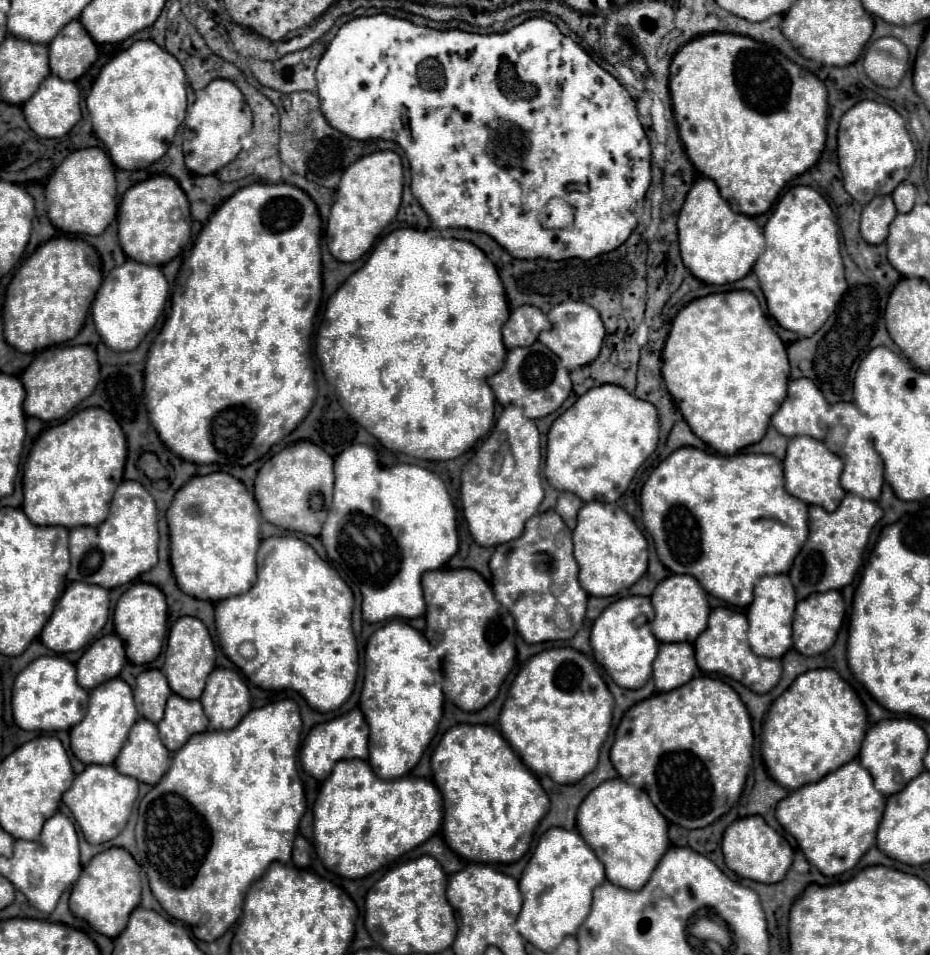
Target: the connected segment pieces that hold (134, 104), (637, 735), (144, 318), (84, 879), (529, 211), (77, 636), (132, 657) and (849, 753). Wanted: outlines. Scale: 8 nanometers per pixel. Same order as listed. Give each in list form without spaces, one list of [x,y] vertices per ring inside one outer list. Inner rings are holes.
[[[137,41],[101,69],[85,103],[93,131],[97,127],[95,135],[105,143],[115,167],[125,171],[145,169],[167,153],[177,127],[185,119],[185,71],[155,41]]]
[[[697,675],[671,693],[655,693],[623,715],[611,763],[623,781],[649,795],[667,821],[701,829],[737,803],[751,767],[751,745],[751,717],[739,695],[721,679]]]
[[[127,259],[121,267],[115,267],[103,279],[93,301],[91,315],[99,337],[113,351],[133,351],[157,323],[167,297],[169,283],[159,267]]]
[[[111,847],[99,855],[95,855],[87,867],[83,867],[81,877],[73,885],[69,907],[71,913],[83,921],[87,921],[97,933],[105,937],[117,937],[125,927],[131,911],[141,901],[141,877],[139,865],[129,855],[129,851]]]
[[[385,13],[371,17],[357,17],[345,23],[335,35],[335,39],[329,43],[327,51],[323,53],[317,65],[315,81],[317,81],[317,95],[321,101],[323,115],[327,117],[331,127],[339,129],[341,133],[357,141],[391,139],[401,145],[411,167],[411,191],[425,209],[425,213],[429,215],[431,227],[435,229],[465,227],[471,231],[487,233],[515,259],[551,259],[551,261],[561,261],[571,257],[593,259],[625,243],[627,237],[637,227],[639,217],[643,215],[643,201],[647,187],[651,183],[651,147],[643,131],[643,125],[639,123],[635,101],[613,75],[601,69],[573,39],[565,37],[551,21],[543,17],[527,19],[507,33],[491,33],[491,35],[465,33],[459,29],[435,31],[429,27],[417,27],[407,19],[397,19]],[[551,197],[561,197],[573,207],[575,211],[573,227],[545,229],[543,225],[539,225],[539,211]]]
[[[69,583],[63,597],[57,601],[55,611],[51,619],[47,621],[41,641],[45,647],[49,647],[55,653],[69,653],[69,651],[79,651],[85,645],[89,645],[99,631],[105,627],[109,619],[109,591],[99,587],[99,585],[87,585],[87,583]]]
[[[149,583],[131,585],[115,605],[113,613],[115,633],[125,643],[125,653],[133,665],[145,665],[157,659],[167,635],[167,603],[159,587]]]
[[[811,669],[801,673],[789,689],[771,705],[765,723],[763,723],[763,741],[761,741],[761,755],[769,769],[769,775],[785,789],[799,789],[807,783],[817,783],[827,773],[839,769],[841,765],[853,761],[859,755],[861,741],[868,728],[868,714],[865,713],[859,697],[845,683],[837,671],[833,669]]]

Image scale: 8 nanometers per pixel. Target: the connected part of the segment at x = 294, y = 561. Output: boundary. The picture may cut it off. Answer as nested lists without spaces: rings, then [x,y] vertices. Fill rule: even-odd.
[[[269,537],[257,553],[257,583],[243,595],[229,597],[215,607],[217,637],[223,653],[257,687],[267,691],[293,689],[319,713],[339,709],[357,679],[357,643],[351,629],[353,591],[313,547],[297,537]]]

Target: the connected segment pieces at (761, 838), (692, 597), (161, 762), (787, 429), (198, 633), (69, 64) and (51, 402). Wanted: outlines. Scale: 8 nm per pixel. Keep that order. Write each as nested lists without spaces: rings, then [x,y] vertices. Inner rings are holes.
[[[759,815],[733,821],[723,835],[723,847],[721,849],[725,855],[725,865],[733,873],[737,873],[739,877],[745,877],[745,879],[759,881],[759,883],[783,881],[787,875],[787,869],[793,863],[791,845],[779,833],[775,833]]]
[[[669,575],[655,587],[651,595],[651,603],[655,609],[651,633],[657,637],[659,643],[679,643],[679,641],[693,643],[699,637],[699,633],[707,629],[707,617],[709,617],[707,593],[699,585],[699,581],[695,581],[695,577]]]
[[[139,719],[127,737],[115,767],[119,773],[135,777],[139,783],[157,785],[169,769],[169,761],[169,751],[159,739],[157,725]]]
[[[793,379],[785,401],[771,419],[771,425],[785,437],[807,435],[823,441],[827,427],[821,417],[827,409],[829,403],[811,379]]]
[[[179,617],[169,631],[163,673],[171,685],[171,691],[183,699],[199,699],[205,689],[205,679],[215,667],[215,645],[207,627],[195,617]]]
[[[71,21],[49,43],[49,59],[53,75],[75,81],[95,63],[97,45],[79,21]]]
[[[91,345],[77,347],[49,347],[37,355],[37,359],[20,377],[25,387],[25,415],[41,421],[59,421],[85,397],[89,397],[99,381],[99,361]]]

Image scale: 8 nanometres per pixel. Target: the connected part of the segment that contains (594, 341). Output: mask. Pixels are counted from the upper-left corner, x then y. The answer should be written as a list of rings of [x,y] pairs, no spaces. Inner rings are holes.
[[[565,301],[565,303],[555,305],[547,313],[547,317],[553,323],[553,329],[543,331],[539,335],[539,341],[543,345],[547,345],[563,361],[563,365],[569,371],[583,367],[583,365],[589,365],[591,361],[595,361],[599,357],[599,351],[603,347],[605,327],[603,327],[603,321],[601,321],[597,309],[593,309],[591,305],[587,305],[583,301]]]

